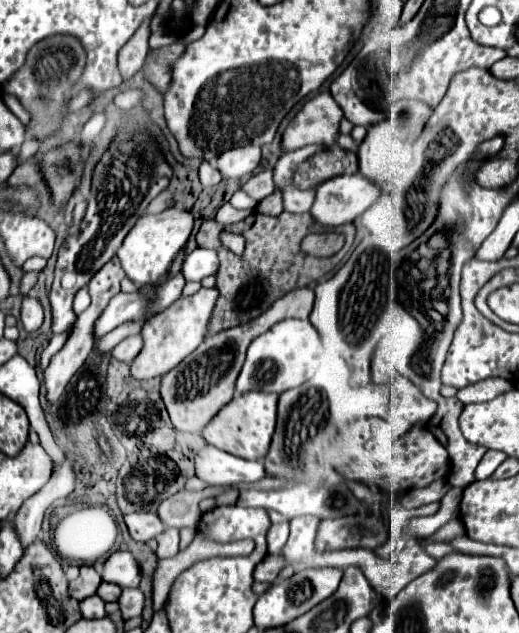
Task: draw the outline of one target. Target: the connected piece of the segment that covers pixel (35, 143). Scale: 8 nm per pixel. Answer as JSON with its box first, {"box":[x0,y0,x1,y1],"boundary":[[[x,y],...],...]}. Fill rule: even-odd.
{"box":[17,139,41,161],"boundary":[[[38,139],[24,141],[17,156],[22,161],[26,161],[38,152],[40,146],[41,140]]]}

